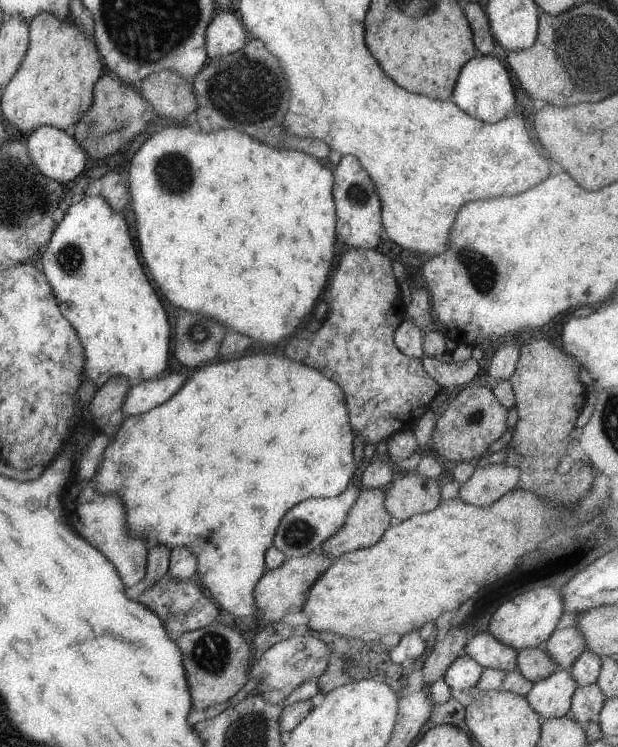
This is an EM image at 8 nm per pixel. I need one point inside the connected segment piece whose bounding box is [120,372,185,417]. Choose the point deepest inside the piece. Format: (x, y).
(142, 395)

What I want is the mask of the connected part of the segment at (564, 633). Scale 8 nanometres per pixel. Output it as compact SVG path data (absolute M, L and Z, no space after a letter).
M575 626L555 629L543 642L546 654L559 669L568 670L573 661L586 649L581 632Z

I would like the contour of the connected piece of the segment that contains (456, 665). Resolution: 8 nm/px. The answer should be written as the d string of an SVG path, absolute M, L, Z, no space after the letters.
M461 653L447 667L443 679L451 690L474 689L474 684L479 680L483 669L470 656Z

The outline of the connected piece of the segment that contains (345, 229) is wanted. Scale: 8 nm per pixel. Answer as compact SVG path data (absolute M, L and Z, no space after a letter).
M343 156L332 173L334 178L332 199L335 200L335 212L337 212L337 224L335 224L337 242L347 244L349 248L375 248L379 242L379 232L382 231L382 206L369 176L365 176L363 168L357 164L357 160L353 160L353 156Z

